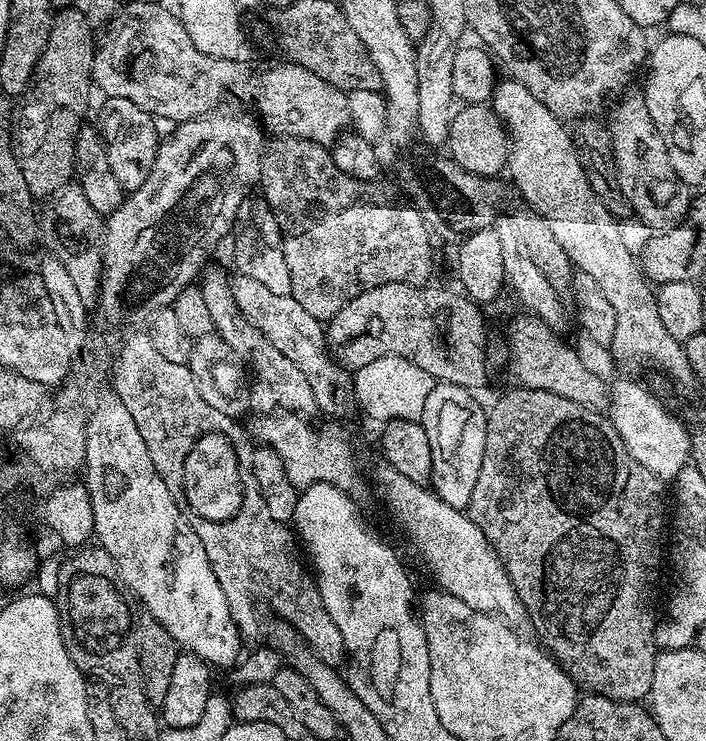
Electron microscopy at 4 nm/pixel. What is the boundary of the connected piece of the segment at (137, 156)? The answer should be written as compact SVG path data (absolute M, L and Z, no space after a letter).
M107 97L100 108L98 127L100 137L104 139L106 158L110 162L110 170L114 170L114 178L118 178L125 193L138 190L142 182L151 174L156 155L162 143L162 136L156 133L157 121L146 110L134 106L130 98Z

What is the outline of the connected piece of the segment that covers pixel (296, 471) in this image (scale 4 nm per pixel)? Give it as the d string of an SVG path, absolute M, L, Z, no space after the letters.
M280 410L275 414L260 414L250 427L250 436L257 445L273 448L286 466L286 474L297 490L311 484L331 484L333 488L352 490L360 480L360 468L356 465L356 452L352 440L344 433L343 423L324 422L311 428L303 415L291 410Z

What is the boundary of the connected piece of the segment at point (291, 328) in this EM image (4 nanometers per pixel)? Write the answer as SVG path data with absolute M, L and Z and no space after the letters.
M237 275L232 280L232 289L234 302L238 302L242 314L246 314L246 318L268 339L274 350L290 358L290 362L294 362L294 366L306 374L306 382L310 382L310 390L314 393L316 408L328 415L325 417L344 418L340 416L348 416L352 411L357 411L353 373L330 355L326 328L321 320L308 313L293 296L270 294L270 290L266 290L262 282L254 282L254 278Z

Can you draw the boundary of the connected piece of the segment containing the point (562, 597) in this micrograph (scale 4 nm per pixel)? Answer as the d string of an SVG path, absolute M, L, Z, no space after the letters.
M512 386L488 412L486 454L482 454L482 470L478 470L478 482L470 495L466 514L472 519L474 526L482 530L486 542L496 552L516 591L520 605L524 607L527 623L532 623L532 628L536 631L535 639L547 649L551 659L556 661L581 689L586 688L584 690L589 693L619 701L640 702L651 693L658 655L658 616L652 611L656 608L656 587L660 584L660 539L663 536L665 539L666 536L665 485L660 477L650 474L646 466L630 458L622 438L614 430L611 419L604 417L603 420L600 415L599 411L582 406L570 398L558 398L558 394L550 394L546 390Z

